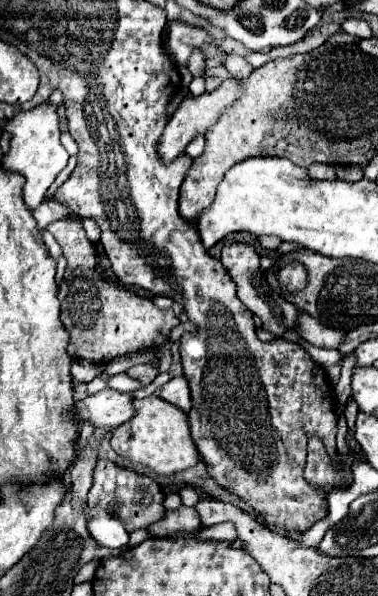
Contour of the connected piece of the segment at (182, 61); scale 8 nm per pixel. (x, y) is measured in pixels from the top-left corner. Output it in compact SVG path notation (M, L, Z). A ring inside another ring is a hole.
M172 22L168 26L168 52L174 66L186 66L190 50L202 50L206 58L228 58L230 54L218 46L218 42L200 26Z

